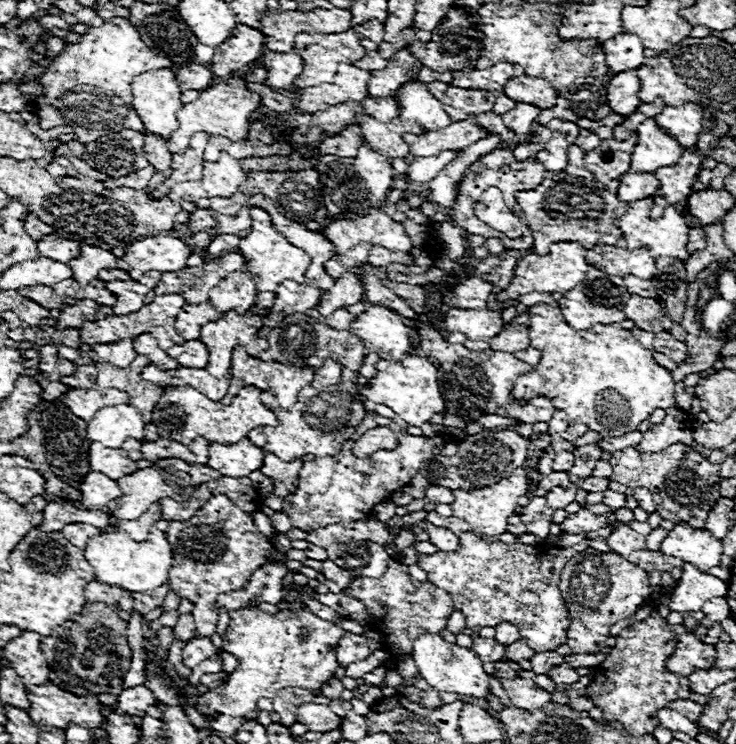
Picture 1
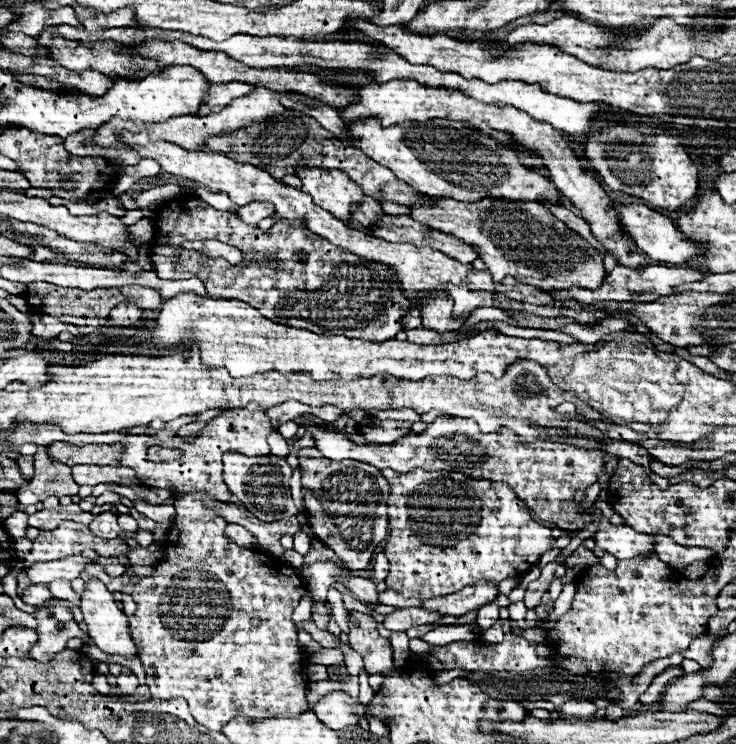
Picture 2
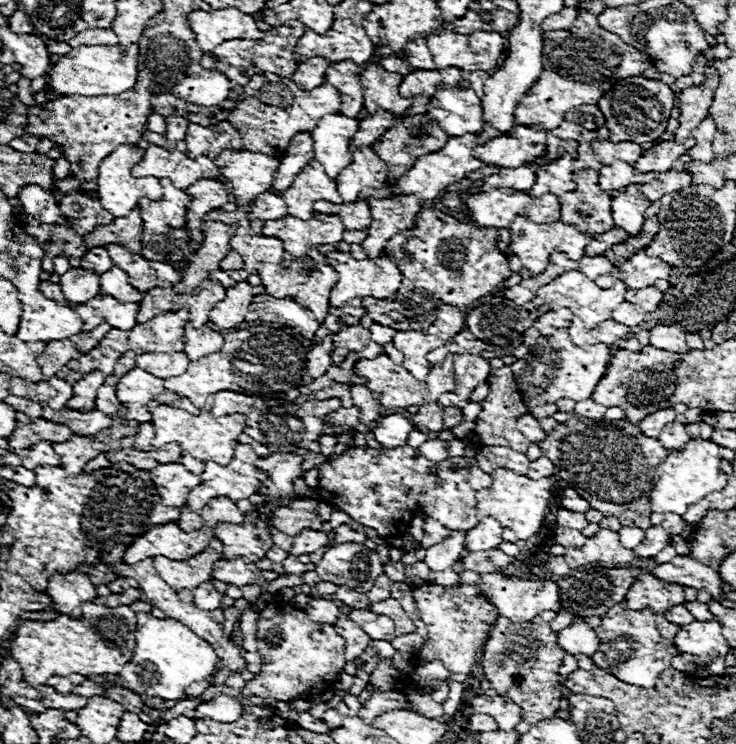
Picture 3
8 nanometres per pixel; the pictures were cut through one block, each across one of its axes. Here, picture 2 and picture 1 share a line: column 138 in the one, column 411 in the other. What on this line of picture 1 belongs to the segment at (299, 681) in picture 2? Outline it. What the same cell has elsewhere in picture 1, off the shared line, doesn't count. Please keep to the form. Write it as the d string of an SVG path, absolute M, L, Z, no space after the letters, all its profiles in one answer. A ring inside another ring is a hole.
M392 560L390 568L382 578L356 577L346 590L342 590L342 594L360 600L366 606L370 624L374 624L374 628L382 634L382 644L398 658L412 656L412 644L418 634L440 634L446 628L446 620L454 612L452 596L448 592L434 588L430 582L422 582L420 586L416 586L406 568L406 564Z

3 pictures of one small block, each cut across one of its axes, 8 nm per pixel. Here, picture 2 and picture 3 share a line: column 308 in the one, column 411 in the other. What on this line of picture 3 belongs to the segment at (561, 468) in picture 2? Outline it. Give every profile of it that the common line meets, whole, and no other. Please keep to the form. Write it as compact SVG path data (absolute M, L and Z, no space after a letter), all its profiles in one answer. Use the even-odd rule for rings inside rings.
M390 414L384 416L372 432L376 432L376 440L382 448L398 448L408 444L408 436L414 430L410 420L402 414Z

